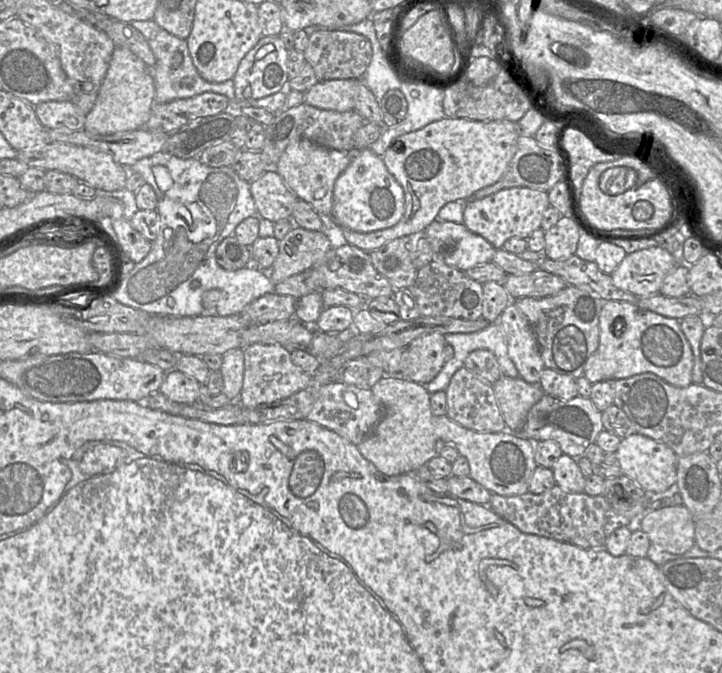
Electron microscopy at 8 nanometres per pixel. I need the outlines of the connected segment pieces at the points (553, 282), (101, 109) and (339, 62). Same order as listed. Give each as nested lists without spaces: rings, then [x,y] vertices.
[[[541,269],[524,275],[508,274],[502,284],[509,293],[511,301],[522,297],[552,296],[568,285],[560,276]]]
[[[117,46],[83,129],[94,135],[109,135],[144,128],[154,103],[155,83],[150,67],[128,48]]]
[[[319,29],[309,36],[308,46],[303,52],[318,81],[361,79],[372,58],[372,45],[367,37],[355,32]]]

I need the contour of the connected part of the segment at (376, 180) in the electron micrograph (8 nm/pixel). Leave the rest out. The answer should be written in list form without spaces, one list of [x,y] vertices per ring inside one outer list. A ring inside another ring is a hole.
[[[370,148],[356,150],[350,164],[335,182],[331,218],[341,228],[373,232],[394,226],[404,213],[404,190],[388,171],[382,156]]]

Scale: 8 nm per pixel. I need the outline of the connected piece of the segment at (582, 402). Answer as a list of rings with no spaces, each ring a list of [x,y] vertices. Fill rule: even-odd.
[[[545,393],[530,409],[523,428],[515,434],[532,442],[556,441],[564,454],[581,457],[586,449],[595,443],[602,430],[602,412],[594,406],[589,397],[578,395],[571,400],[561,400]]]

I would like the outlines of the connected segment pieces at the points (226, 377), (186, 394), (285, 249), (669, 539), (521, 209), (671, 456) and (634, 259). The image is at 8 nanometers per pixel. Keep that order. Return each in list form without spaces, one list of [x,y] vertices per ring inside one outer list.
[[[233,348],[223,354],[222,364],[219,370],[223,377],[223,390],[221,393],[231,400],[237,400],[243,385],[243,348]]]
[[[172,369],[166,373],[158,392],[174,402],[194,404],[199,400],[200,388],[201,384],[195,378]]]
[[[293,226],[279,241],[279,253],[269,275],[274,284],[306,271],[319,263],[332,248],[329,237],[322,231]]]
[[[683,504],[645,512],[636,526],[648,535],[651,543],[672,554],[682,555],[695,545],[695,518]]]
[[[527,187],[502,189],[481,199],[469,199],[463,214],[464,224],[471,232],[484,237],[495,249],[500,249],[508,239],[527,239],[541,228],[544,212],[549,206],[548,192]]]
[[[634,433],[621,439],[616,454],[623,474],[633,479],[645,492],[663,493],[676,483],[679,456],[662,442]]]
[[[657,245],[627,254],[610,276],[617,288],[648,297],[659,293],[665,276],[677,266],[673,255]]]

